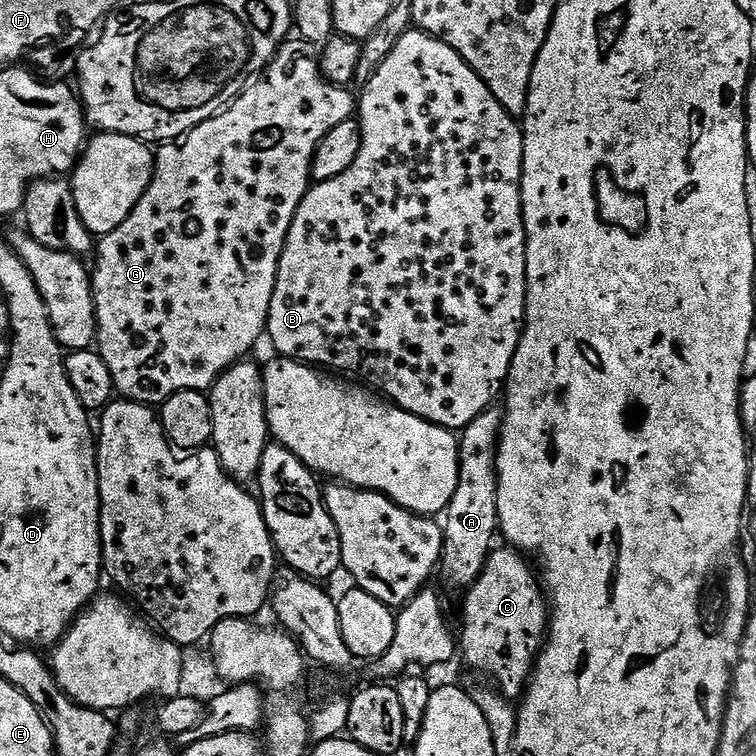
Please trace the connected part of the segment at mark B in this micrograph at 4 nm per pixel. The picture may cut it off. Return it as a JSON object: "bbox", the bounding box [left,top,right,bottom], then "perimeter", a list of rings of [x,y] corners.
{"bbox":[266,30,526,430],"perimeter":[[[419,30],[405,34],[402,42],[390,50],[386,62],[378,66],[374,78],[363,85],[361,92],[364,93],[358,96],[358,123],[362,146],[358,150],[358,158],[354,158],[354,166],[338,174],[338,178],[330,178],[321,184],[313,183],[302,198],[280,255],[266,336],[272,339],[281,357],[355,378],[369,389],[383,394],[397,408],[404,408],[431,424],[449,430],[462,430],[474,422],[478,414],[493,407],[495,400],[492,399],[501,395],[526,323],[526,234],[520,201],[520,179],[524,173],[524,133],[521,125],[498,102],[498,98],[490,94],[479,74],[445,40]]]}

